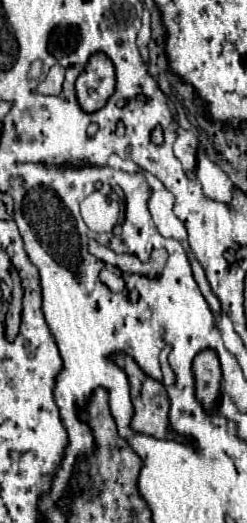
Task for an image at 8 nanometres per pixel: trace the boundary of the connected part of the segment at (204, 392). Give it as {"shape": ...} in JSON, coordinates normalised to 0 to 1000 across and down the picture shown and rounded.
{"shape":[[[830,667],[781,686],[789,755],[838,790],[870,786],[895,755],[895,702],[870,671]]]}

